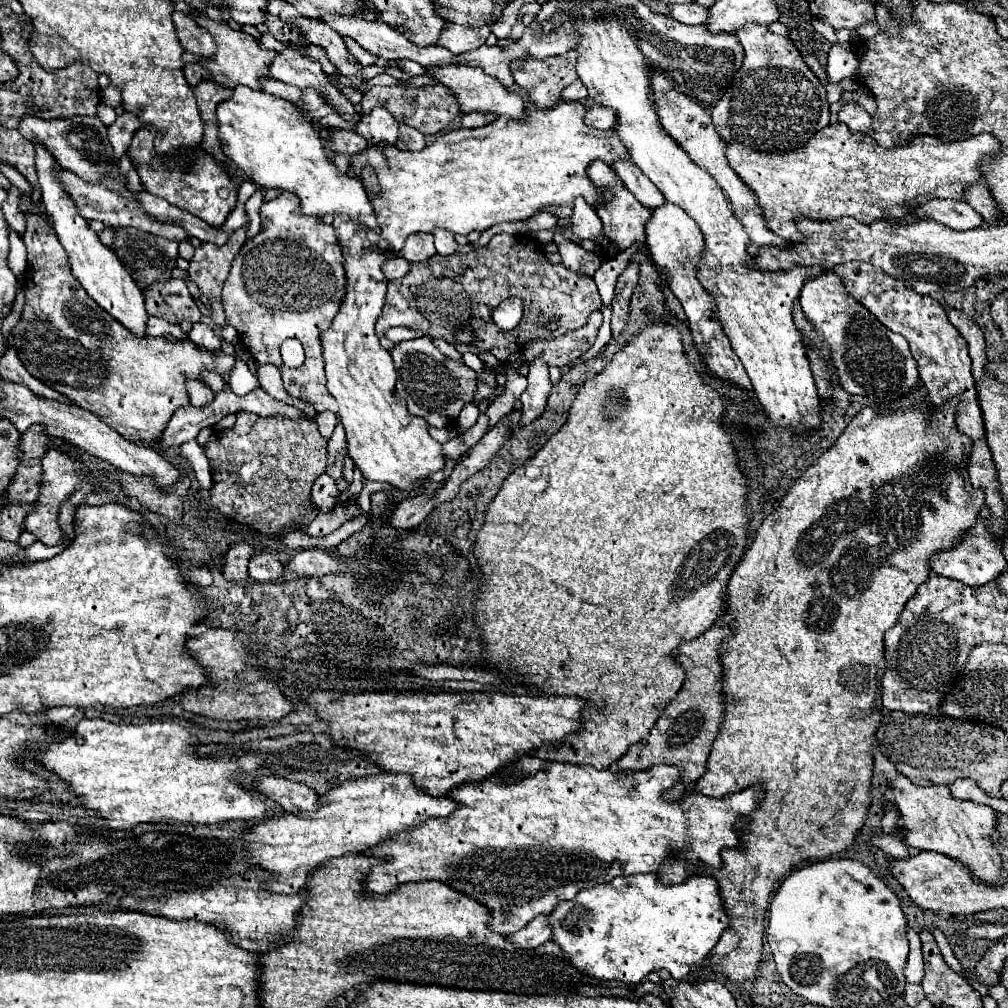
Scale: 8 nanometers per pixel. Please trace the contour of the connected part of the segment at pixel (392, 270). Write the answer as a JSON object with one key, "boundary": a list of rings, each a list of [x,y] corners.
{"boundary":[[[392,258],[392,260],[386,260],[386,262],[384,262],[382,270],[384,270],[384,276],[386,276],[388,280],[396,280],[396,278],[408,274],[410,262],[404,260],[404,258]]]}

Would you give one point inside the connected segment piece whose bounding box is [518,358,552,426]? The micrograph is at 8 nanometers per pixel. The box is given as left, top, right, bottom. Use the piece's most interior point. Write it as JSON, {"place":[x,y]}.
{"place":[534,399]}

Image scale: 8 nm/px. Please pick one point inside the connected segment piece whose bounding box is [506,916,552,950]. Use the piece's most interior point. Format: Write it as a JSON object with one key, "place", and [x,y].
{"place":[537,932]}

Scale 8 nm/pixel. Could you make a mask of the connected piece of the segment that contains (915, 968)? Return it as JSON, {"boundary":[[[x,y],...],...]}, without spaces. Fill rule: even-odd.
{"boundary":[[[908,928],[908,940],[910,940],[910,956],[906,962],[906,982],[910,984],[920,984],[922,976],[924,976],[924,962],[922,962],[922,950],[920,950],[920,938],[918,934]]]}

